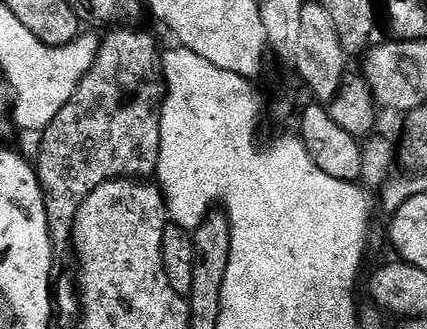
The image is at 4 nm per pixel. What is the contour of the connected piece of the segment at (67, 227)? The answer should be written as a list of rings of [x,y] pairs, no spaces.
[[[116,28],[111,32],[103,35],[100,43],[100,51],[96,54],[96,63],[88,75],[81,80],[78,88],[74,92],[74,96],[62,108],[62,112],[58,112],[58,116],[54,116],[54,120],[42,131],[44,138],[40,142],[40,159],[35,159],[34,165],[36,174],[40,177],[40,187],[44,193],[44,203],[46,204],[46,216],[48,217],[48,227],[50,228],[50,236],[52,237],[53,251],[69,249],[72,241],[72,233],[74,232],[74,224],[78,216],[78,208],[82,208],[82,204],[86,200],[86,196],[90,196],[90,192],[94,192],[94,188],[98,188],[107,182],[114,182],[117,178],[130,178],[133,180],[148,180],[156,173],[156,165],[158,164],[158,156],[160,155],[160,123],[162,121],[162,107],[166,97],[166,87],[164,84],[164,72],[162,69],[162,50],[156,47],[156,38],[152,34],[147,34],[144,30],[136,30],[140,28]]]

